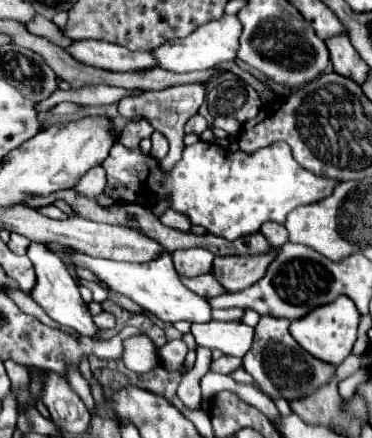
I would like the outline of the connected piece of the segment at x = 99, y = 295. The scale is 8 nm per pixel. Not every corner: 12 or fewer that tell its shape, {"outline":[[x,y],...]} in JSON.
{"outline":[[78,279],[78,285],[84,285],[92,291],[94,301],[108,299],[106,291],[98,283]]}

